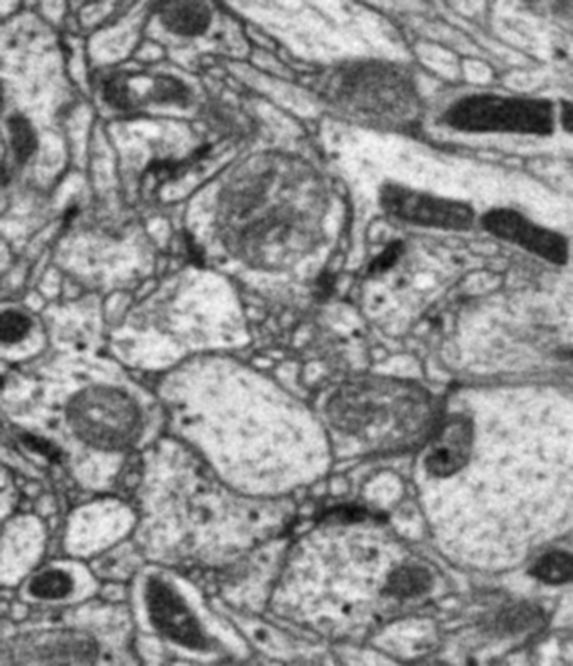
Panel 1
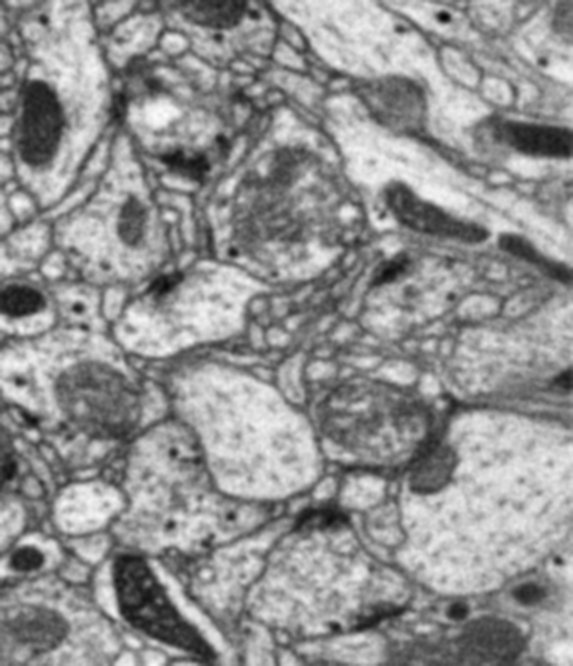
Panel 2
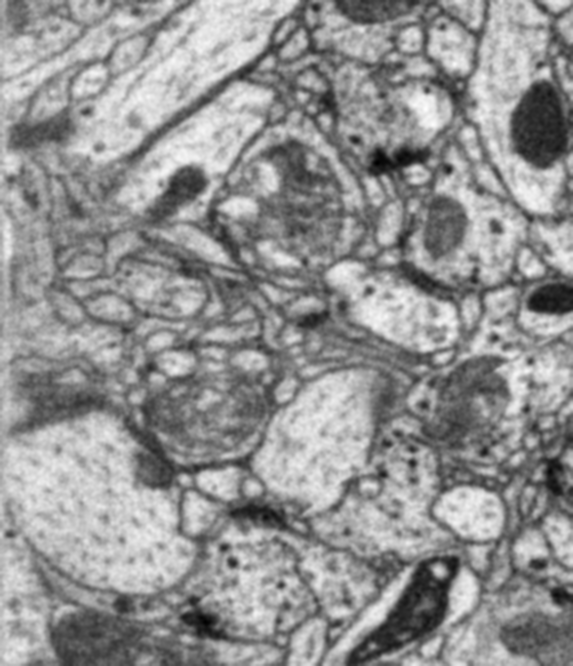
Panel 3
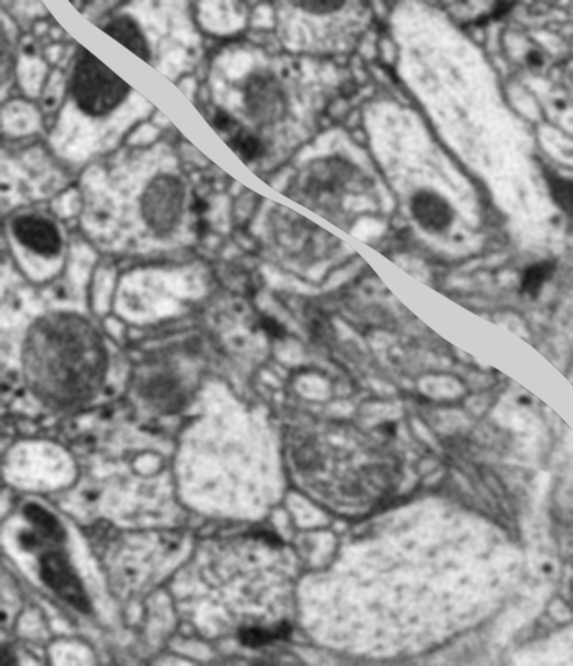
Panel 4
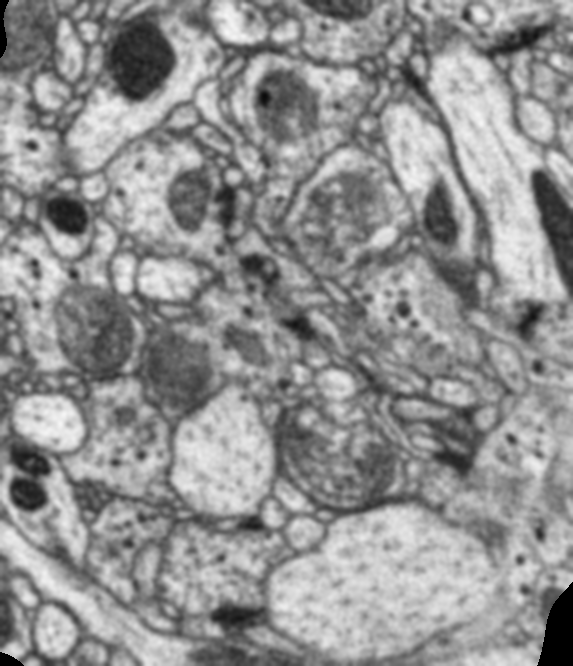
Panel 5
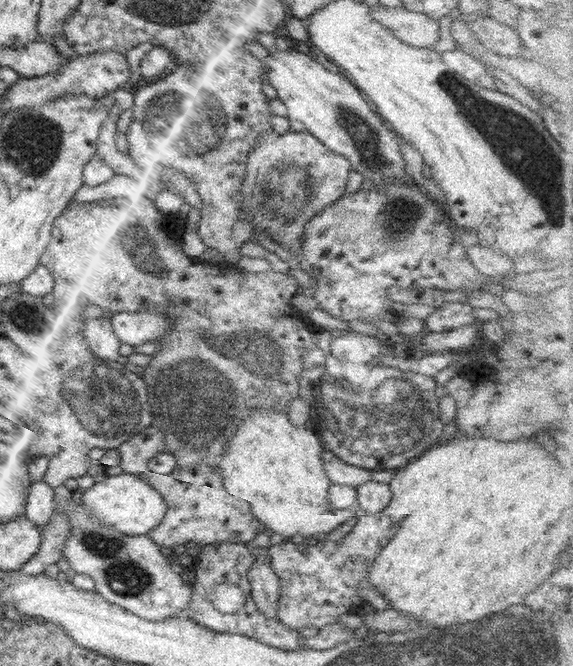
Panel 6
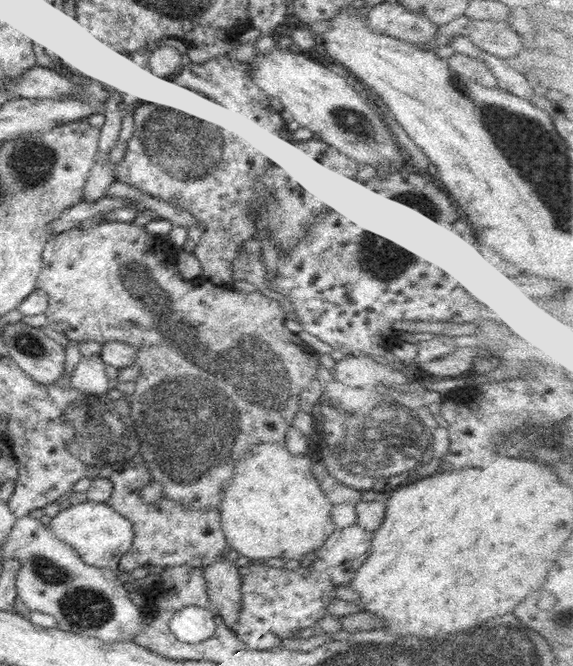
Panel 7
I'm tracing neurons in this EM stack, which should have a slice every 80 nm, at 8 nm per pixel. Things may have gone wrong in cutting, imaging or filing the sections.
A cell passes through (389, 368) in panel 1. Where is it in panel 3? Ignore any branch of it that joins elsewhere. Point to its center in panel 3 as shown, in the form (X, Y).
(176, 363)

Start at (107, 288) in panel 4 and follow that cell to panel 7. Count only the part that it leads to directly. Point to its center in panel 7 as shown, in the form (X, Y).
(90, 376)

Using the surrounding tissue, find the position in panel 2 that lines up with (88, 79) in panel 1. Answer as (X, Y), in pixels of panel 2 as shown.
(114, 60)

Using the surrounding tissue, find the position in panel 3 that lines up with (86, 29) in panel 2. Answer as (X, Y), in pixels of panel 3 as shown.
(494, 24)

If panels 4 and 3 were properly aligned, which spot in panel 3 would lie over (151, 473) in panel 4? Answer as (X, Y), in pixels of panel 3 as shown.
(362, 495)

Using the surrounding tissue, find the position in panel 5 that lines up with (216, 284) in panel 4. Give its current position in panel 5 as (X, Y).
(234, 276)

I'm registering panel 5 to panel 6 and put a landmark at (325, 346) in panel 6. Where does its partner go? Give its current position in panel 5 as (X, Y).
(322, 371)

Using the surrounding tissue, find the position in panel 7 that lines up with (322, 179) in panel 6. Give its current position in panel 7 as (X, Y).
(313, 207)

